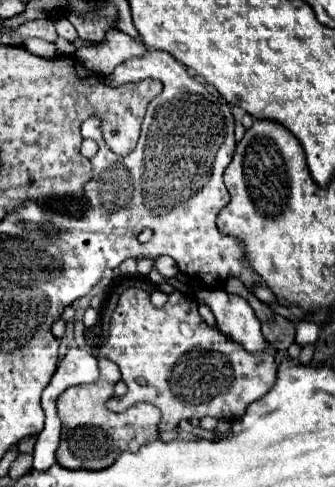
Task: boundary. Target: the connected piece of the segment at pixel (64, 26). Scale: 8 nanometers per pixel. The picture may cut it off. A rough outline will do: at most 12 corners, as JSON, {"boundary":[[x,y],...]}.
{"boundary":[[66,16],[54,18],[58,36],[72,42],[78,36]]}

